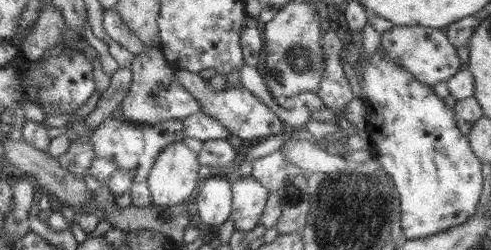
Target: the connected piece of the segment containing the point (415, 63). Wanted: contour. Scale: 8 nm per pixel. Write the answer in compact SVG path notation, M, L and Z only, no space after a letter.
M395 26L391 31L381 34L379 49L385 50L391 60L399 63L415 80L427 86L433 87L437 83L447 82L461 70L462 61L457 49L439 28Z

